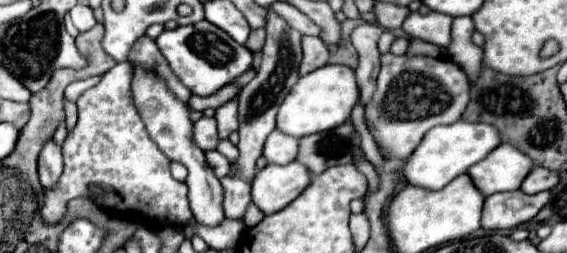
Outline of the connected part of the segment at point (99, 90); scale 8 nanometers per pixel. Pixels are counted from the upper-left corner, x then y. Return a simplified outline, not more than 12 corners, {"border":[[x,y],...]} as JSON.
{"border":[[120,62],[78,98],[42,218],[106,186],[106,204],[165,225],[188,186],[152,142]]}

